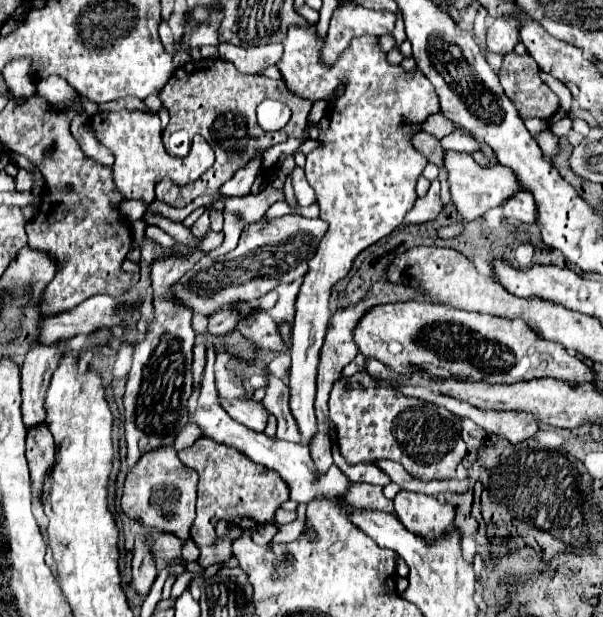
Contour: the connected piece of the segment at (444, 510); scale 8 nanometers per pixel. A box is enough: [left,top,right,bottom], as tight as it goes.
[394,490,454,542]

